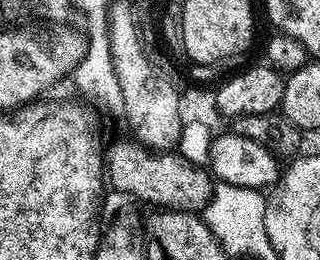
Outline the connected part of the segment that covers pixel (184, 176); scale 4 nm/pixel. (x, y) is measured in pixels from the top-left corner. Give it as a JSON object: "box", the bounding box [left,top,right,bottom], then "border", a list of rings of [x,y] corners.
{"box":[105,141,216,212],"border":[[[134,141],[110,144],[105,155],[105,175],[119,191],[133,195],[143,203],[157,203],[168,211],[202,212],[215,192],[216,184],[206,166],[178,153],[154,153]]]}

